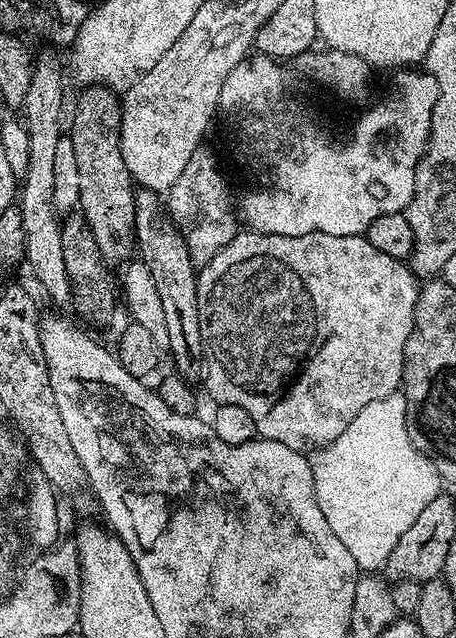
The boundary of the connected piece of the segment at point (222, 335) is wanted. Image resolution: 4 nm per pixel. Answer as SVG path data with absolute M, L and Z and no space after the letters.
M242 230L227 246L219 249L219 253L215 253L215 257L211 257L211 261L203 264L197 277L197 308L199 309L199 325L201 326L199 347L200 350L205 350L205 359L203 355L203 367L205 363L205 391L214 399L214 404L226 403L227 405L239 405L239 409L247 409L247 413L251 413L251 421L255 421L257 434L260 438L279 441L283 445L298 449L306 449L305 447L313 446L313 448L316 448L318 445L331 443L335 437L339 437L347 429L347 425L351 425L351 421L355 421L355 417L359 417L359 413L363 413L363 409L367 409L367 405L371 405L371 401L379 401L383 397L394 394L402 386L405 369L405 346L409 338L415 333L413 318L415 317L418 290L418 276L410 273L410 270L402 263L402 260L387 257L387 253L379 253L379 249L375 249L375 245L371 245L368 238L360 235L348 235L347 237L300 235L299 237L291 237L290 235L262 235L259 231Z

